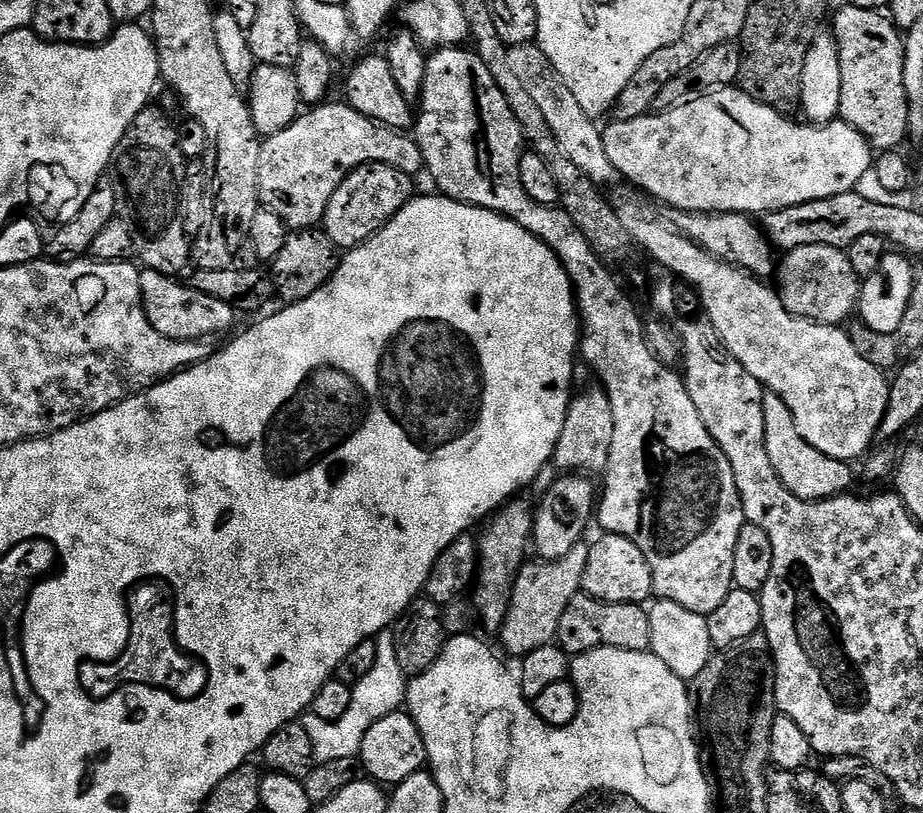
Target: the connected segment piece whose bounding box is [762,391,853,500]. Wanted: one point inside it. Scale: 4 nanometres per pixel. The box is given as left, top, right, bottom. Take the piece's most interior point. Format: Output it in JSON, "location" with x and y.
{"location":[808,474]}

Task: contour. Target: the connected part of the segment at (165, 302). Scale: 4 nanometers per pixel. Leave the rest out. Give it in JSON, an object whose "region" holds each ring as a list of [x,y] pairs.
{"region":[[[144,268],[138,276],[138,295],[144,303],[144,313],[162,334],[171,340],[199,340],[207,341],[208,336],[216,336],[219,332],[228,332],[232,328],[232,323],[238,319],[238,313],[235,308],[222,302],[222,298],[210,298],[210,294],[202,294],[193,288],[191,283],[184,282],[179,284],[179,279],[162,274],[158,270]]]}

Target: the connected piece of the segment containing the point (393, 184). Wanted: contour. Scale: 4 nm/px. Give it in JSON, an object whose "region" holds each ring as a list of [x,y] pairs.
{"region":[[[364,164],[348,173],[348,177],[334,190],[334,198],[330,198],[330,206],[326,206],[326,214],[322,221],[322,230],[341,250],[351,250],[365,244],[372,236],[376,236],[384,227],[407,206],[413,199],[413,177],[402,174],[394,166],[385,164]]]}

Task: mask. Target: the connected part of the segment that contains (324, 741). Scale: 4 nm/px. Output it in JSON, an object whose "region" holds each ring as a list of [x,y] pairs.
{"region":[[[385,630],[375,637],[378,646],[378,658],[374,667],[362,678],[362,682],[352,685],[350,706],[342,718],[334,722],[319,720],[314,715],[303,717],[302,723],[306,734],[310,734],[310,742],[314,742],[314,754],[319,763],[334,762],[338,758],[357,758],[362,746],[362,738],[366,738],[370,726],[386,714],[394,714],[405,707],[408,694],[409,677],[405,676],[402,666],[398,666],[398,654],[394,650],[394,638],[391,631]]]}

